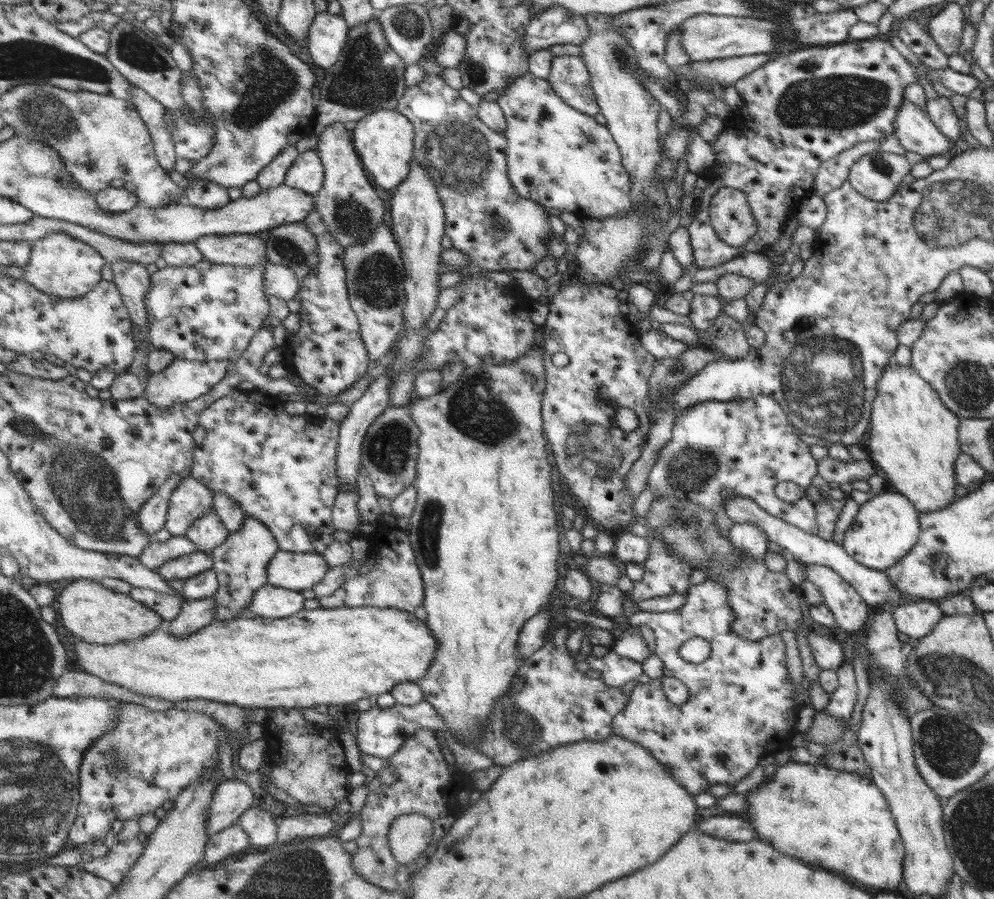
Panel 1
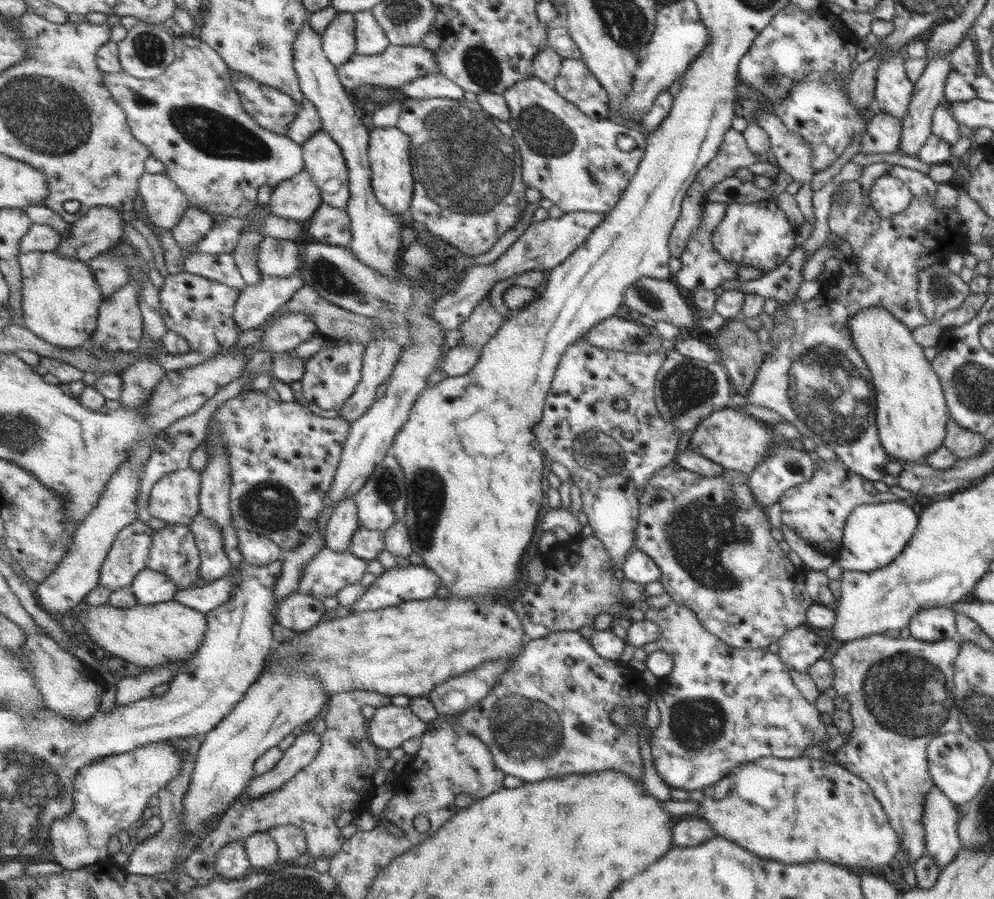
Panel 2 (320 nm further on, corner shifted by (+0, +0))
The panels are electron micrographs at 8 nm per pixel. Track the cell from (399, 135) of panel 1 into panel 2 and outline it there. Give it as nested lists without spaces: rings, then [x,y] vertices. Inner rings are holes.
[[[396,126],[371,129],[369,149],[374,193],[385,208],[395,212],[399,217],[409,213],[414,199],[415,179],[411,146],[411,137]]]

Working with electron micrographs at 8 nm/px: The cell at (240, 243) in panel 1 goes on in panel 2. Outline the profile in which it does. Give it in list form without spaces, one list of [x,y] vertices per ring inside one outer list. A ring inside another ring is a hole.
[[[265,236],[258,248],[258,265],[263,275],[279,279],[297,275],[302,246],[292,240]]]

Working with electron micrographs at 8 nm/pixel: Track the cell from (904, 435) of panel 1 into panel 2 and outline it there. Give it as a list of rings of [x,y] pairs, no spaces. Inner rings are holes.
[[[867,307],[859,309],[854,315],[851,315],[847,319],[846,330],[848,331],[848,335],[851,337],[853,346],[857,349],[859,356],[863,359],[863,362],[865,362],[865,366],[867,366],[869,370],[869,376],[871,376],[871,380],[869,380],[869,382],[871,383],[875,395],[875,424],[881,446],[884,448],[884,451],[887,456],[889,456],[890,460],[901,461],[901,463],[905,461],[923,463],[924,456],[929,451],[942,446],[942,440],[945,436],[945,423],[949,420],[941,384],[935,372],[931,370],[930,362],[923,357],[923,347],[919,346],[912,339],[911,331],[902,322],[899,322],[890,312],[887,312],[887,310],[881,307]]]

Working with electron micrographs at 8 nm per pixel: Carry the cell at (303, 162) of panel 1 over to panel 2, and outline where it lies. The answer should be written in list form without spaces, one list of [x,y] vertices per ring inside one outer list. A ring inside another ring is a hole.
[[[303,169],[303,172],[294,178],[287,179],[273,188],[268,208],[270,208],[271,213],[281,218],[307,223],[323,203],[322,192],[312,179],[312,174]]]

